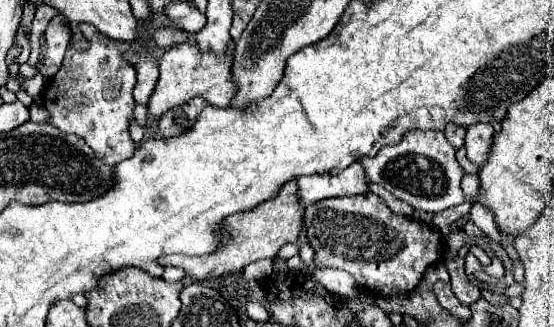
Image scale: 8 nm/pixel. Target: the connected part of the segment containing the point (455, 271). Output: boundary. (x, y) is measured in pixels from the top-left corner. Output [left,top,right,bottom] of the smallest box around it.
[446,258,480,306]

